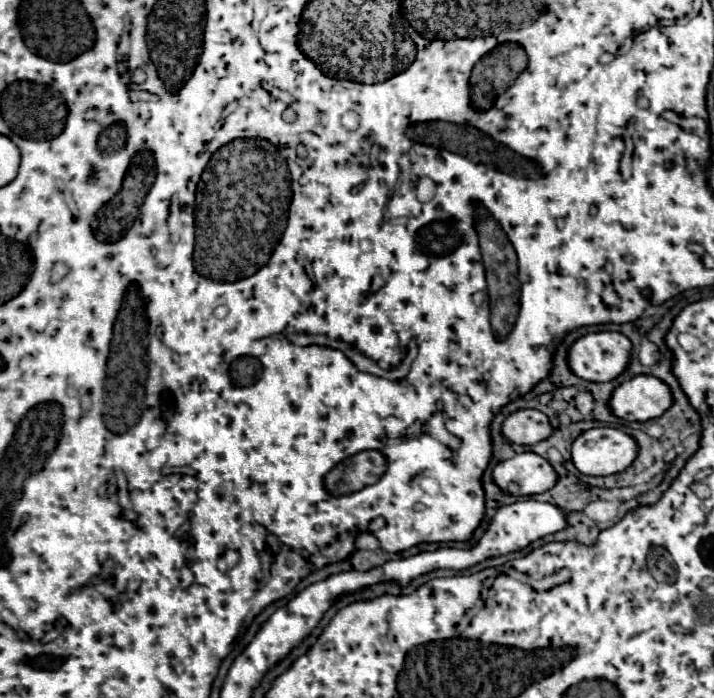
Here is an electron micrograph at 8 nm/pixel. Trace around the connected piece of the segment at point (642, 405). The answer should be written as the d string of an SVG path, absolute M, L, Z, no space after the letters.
M637 375L621 383L611 395L611 409L627 421L649 421L661 417L673 405L671 389L651 375Z

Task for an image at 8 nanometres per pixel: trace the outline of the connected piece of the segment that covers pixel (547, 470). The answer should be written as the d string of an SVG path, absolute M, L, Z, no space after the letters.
M525 451L501 461L493 469L493 479L505 493L521 497L549 491L559 475L545 457Z

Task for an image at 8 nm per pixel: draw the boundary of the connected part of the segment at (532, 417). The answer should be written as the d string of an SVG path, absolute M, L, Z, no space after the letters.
M521 409L509 415L503 423L503 435L517 445L535 445L551 437L553 427L549 417L537 409Z

